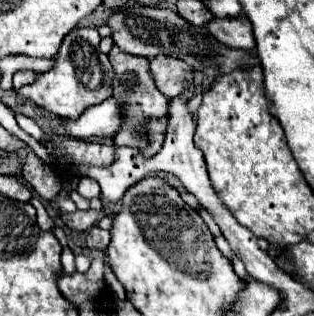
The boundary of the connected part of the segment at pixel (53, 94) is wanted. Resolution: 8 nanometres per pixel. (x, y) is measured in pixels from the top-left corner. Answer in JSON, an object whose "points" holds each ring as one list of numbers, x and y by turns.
{"points":[[96,29,70,31,70,35,66,35,66,39,62,41,54,69,48,73,40,73,36,83,18,89,18,93,34,101,38,107,44,107,52,115,58,115,62,119,78,119,88,107,98,105,112,95,110,71,114,79,114,69,108,61,108,55,98,49,98,43,100,35]]}

